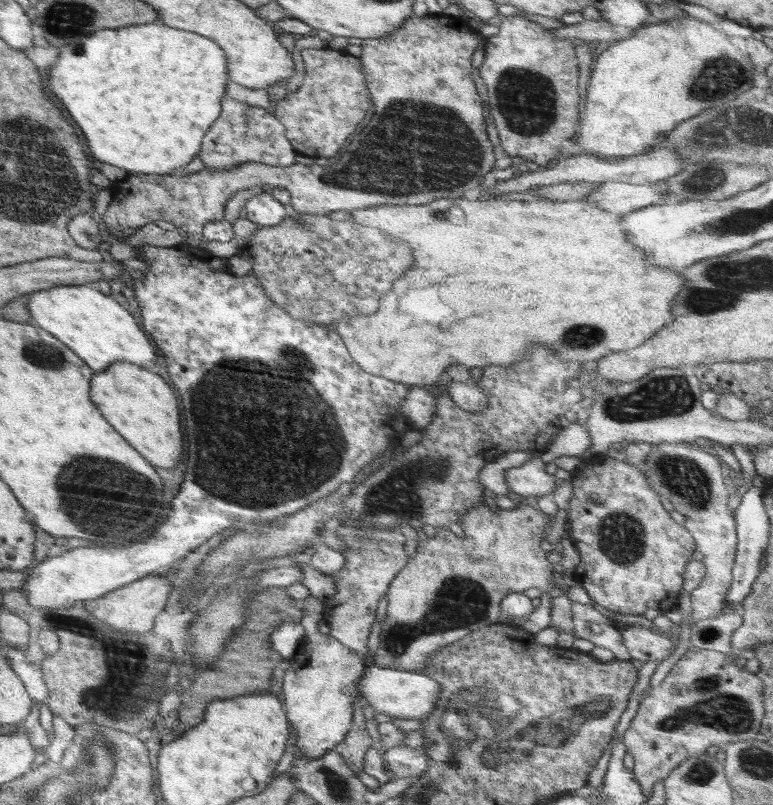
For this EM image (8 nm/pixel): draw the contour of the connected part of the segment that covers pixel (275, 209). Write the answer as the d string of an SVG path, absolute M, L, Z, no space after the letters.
M256 188L256 192L245 204L244 216L259 227L280 224L288 215L289 207L278 202L267 188Z

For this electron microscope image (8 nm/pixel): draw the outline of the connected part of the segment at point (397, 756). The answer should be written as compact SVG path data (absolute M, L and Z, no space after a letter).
M400 745L389 748L383 755L383 766L395 779L420 776L426 770L428 761L428 754L421 747L412 749Z

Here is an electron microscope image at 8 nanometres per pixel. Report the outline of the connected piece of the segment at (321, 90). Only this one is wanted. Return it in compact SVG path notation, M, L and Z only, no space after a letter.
M330 47L303 49L300 54L305 66L302 86L278 101L272 114L284 126L285 136L290 140L296 154L313 159L325 157L332 161L346 142L346 138L354 132L358 122L366 116L366 110L370 108L370 94L366 90L364 74L361 71L362 63L358 57L350 55L345 50L335 50Z

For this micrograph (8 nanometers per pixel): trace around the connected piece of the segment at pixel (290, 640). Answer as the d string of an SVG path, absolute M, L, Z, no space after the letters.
M284 621L278 623L270 637L270 649L278 653L282 660L293 658L301 651L303 639L305 638L305 628L301 622Z

